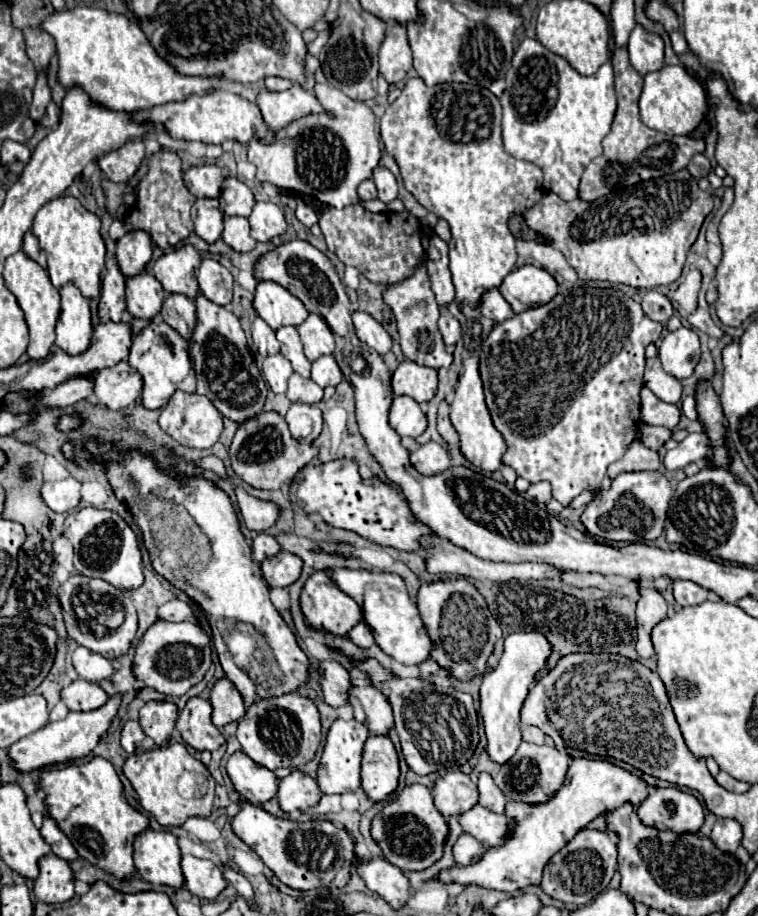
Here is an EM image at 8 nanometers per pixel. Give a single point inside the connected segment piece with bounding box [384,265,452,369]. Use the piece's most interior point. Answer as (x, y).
(414, 305)

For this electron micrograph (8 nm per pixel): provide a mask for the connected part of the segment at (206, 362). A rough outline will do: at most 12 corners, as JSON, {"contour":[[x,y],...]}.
{"contour":[[196,297],[196,393],[236,423],[268,385],[238,317]]}

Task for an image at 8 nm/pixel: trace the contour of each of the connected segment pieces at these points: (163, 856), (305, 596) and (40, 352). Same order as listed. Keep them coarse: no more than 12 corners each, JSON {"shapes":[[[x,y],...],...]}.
{"shapes":[[[148,829],[134,841],[142,879],[184,887],[178,837]],[[316,571],[300,595],[308,625],[346,635],[360,605]],[[22,251],[4,265],[30,331],[30,359],[44,361],[60,315],[58,289]]]}

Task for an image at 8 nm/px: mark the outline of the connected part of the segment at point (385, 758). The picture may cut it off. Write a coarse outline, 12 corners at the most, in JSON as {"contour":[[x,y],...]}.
{"contour":[[388,737],[364,745],[362,789],[386,801],[398,789],[398,753]]}

